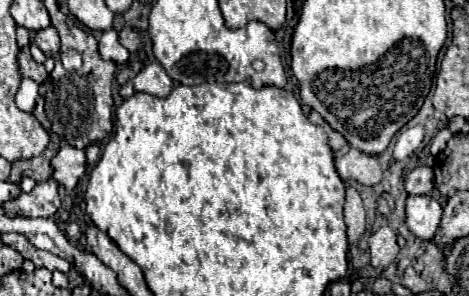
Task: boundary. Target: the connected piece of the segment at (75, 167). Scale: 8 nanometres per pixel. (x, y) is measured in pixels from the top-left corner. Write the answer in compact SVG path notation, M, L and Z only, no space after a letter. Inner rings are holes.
M64 144L58 154L52 158L52 178L66 190L72 190L78 182L78 178L86 172L86 154L84 150L72 148L70 144Z

